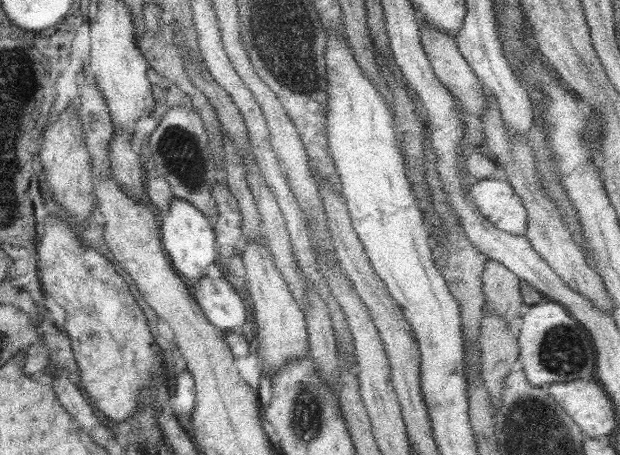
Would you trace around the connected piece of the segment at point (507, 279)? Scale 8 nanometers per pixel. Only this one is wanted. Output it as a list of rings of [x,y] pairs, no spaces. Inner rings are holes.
[[[489,260],[484,264],[481,274],[483,306],[509,327],[514,339],[517,339],[521,326],[519,309],[523,302],[519,283],[518,278],[504,269],[502,265]]]

